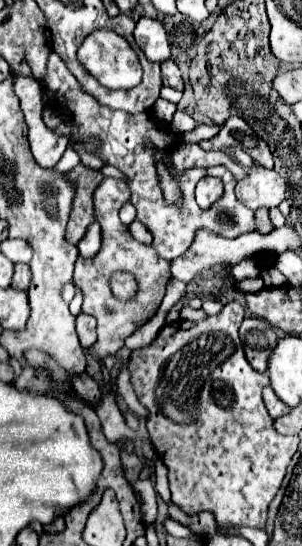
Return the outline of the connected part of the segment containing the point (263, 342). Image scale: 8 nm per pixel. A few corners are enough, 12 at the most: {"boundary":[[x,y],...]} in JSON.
{"boundary":[[246,317],[240,337],[248,363],[268,369],[276,331],[260,317]]}

